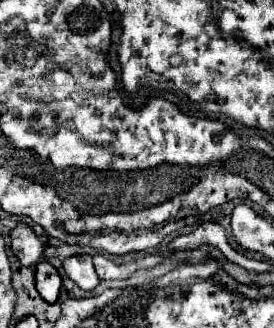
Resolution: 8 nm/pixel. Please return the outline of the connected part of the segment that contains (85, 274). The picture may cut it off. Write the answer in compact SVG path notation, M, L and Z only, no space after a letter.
M81 254L81 256L71 256L63 262L63 268L67 276L81 288L81 290L95 290L99 286L99 276L93 268L91 256Z

